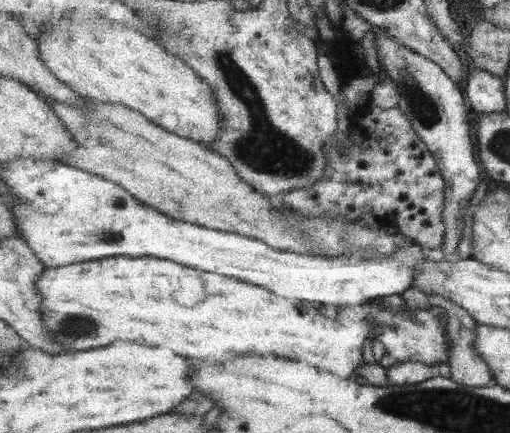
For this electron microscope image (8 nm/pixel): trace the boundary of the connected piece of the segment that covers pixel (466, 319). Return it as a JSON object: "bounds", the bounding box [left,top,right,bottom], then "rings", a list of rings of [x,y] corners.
{"bounds":[429,294,494,387],"rings":[[[431,294],[429,301],[432,306],[441,307],[449,313],[447,323],[449,323],[449,339],[451,339],[451,342],[449,342],[449,366],[452,372],[450,377],[457,383],[471,387],[493,385],[494,377],[491,368],[475,348],[475,339],[477,339],[475,329],[479,324],[478,321],[465,308],[455,304],[453,300],[447,300],[441,294]]]}

